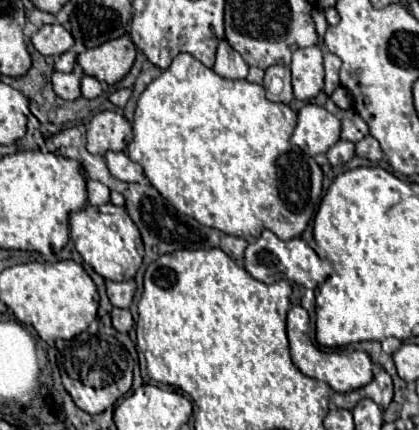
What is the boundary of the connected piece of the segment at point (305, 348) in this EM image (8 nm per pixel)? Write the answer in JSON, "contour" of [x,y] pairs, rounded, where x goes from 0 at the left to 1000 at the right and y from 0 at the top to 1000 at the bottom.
{"contour":[[[695,712],[695,721],[685,726],[685,786],[690,786],[690,809],[695,809],[695,837],[728,874],[780,888],[800,912],[838,912],[885,888],[890,842],[871,819],[862,814],[842,814],[842,819],[766,814],[742,795],[742,786],[733,781],[733,767],[737,767],[733,721],[723,712]]]}

